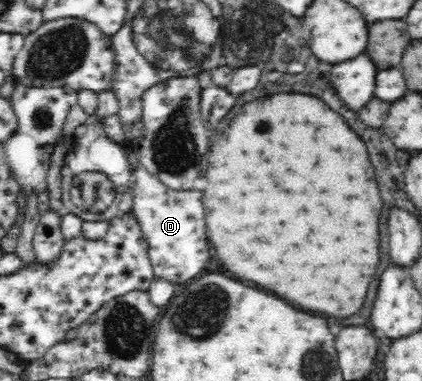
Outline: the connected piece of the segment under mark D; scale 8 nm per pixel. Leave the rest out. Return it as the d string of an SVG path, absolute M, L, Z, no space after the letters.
M137 164L126 184L131 189L131 213L147 241L147 252L154 265L154 278L163 279L175 287L198 278L209 262L209 242L205 232L205 208L201 202L203 192L199 190L172 189L154 178L147 169Z

